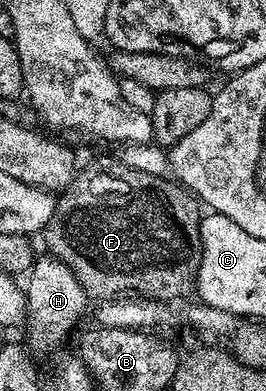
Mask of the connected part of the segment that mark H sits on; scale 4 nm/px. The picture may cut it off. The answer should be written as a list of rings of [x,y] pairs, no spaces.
[[[50,254],[33,263],[26,279],[26,324],[29,324],[26,344],[33,353],[48,352],[58,347],[67,338],[68,331],[83,318],[90,298],[86,290],[82,290],[82,282],[74,278],[70,266]]]

